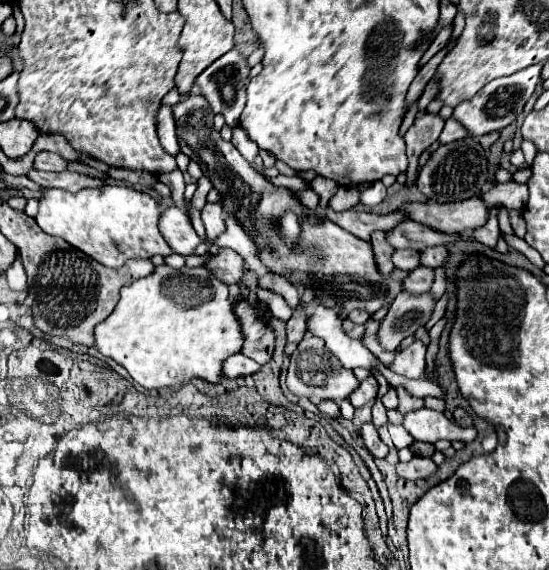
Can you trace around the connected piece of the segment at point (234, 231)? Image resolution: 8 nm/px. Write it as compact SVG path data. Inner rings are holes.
M228 216L226 218L226 232L218 238L216 242L218 246L228 246L232 250L236 250L240 256L256 256L256 244L250 240L250 236L242 230L242 226L236 222L236 218Z

